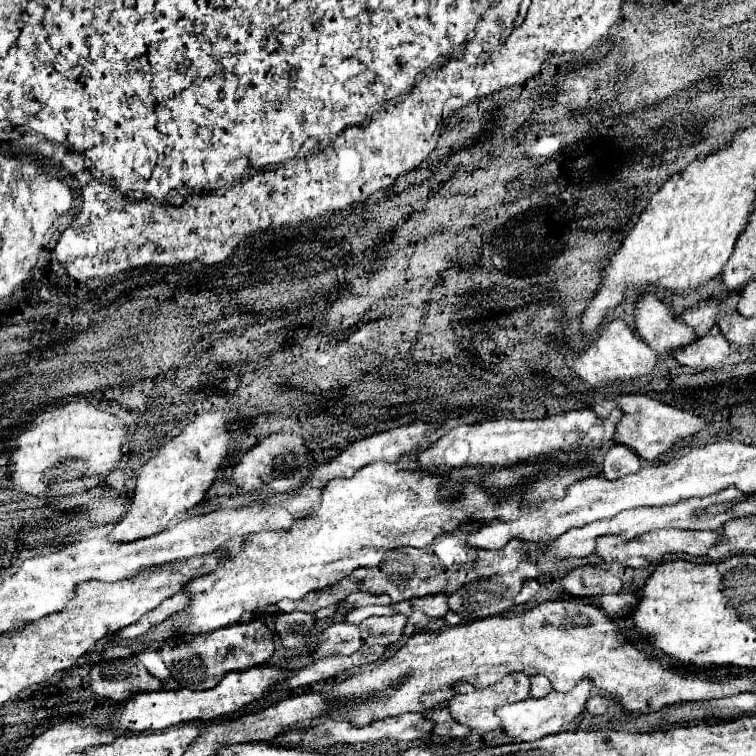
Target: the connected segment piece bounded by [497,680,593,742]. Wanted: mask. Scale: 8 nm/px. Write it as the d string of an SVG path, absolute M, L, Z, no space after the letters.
M583 680L579 682L571 692L551 692L547 694L545 698L527 698L523 702L517 702L517 704L509 704L509 706L503 706L497 710L497 716L501 718L501 724L503 724L503 732L519 742L533 742L533 740L541 740L543 736L549 736L549 734L555 734L559 732L565 724L573 722L579 714L583 714L585 710L585 704L587 700L591 698L591 682L589 680Z

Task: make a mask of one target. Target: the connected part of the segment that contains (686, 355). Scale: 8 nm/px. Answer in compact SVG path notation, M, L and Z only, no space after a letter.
M713 326L705 336L695 338L691 344L683 348L673 348L669 354L683 366L703 370L719 366L729 356L729 352L729 342L723 338L719 328Z

